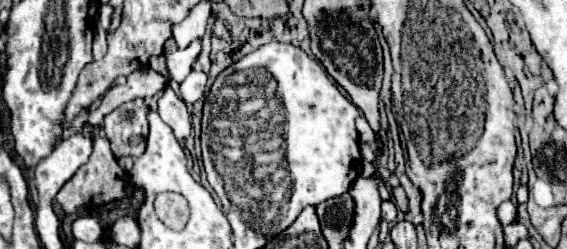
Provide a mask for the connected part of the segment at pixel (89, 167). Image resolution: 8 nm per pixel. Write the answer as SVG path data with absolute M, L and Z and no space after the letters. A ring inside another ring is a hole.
M97 136L89 162L79 168L77 176L73 176L73 180L69 180L69 184L65 184L65 188L61 188L61 192L57 194L57 202L61 204L65 214L73 214L79 208L85 208L85 206L91 206L91 204L109 204L113 200L123 198L127 182L129 182L129 176L127 176L125 170L121 170L117 166L115 156L109 148L109 142L101 136Z

